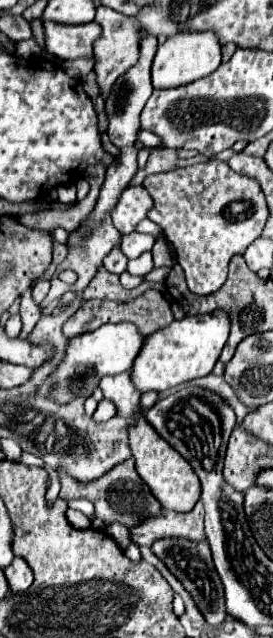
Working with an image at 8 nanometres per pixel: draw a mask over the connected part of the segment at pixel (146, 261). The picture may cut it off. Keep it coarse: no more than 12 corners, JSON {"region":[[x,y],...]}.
{"region":[[151,253],[127,263],[127,273],[143,277],[153,269]]}

